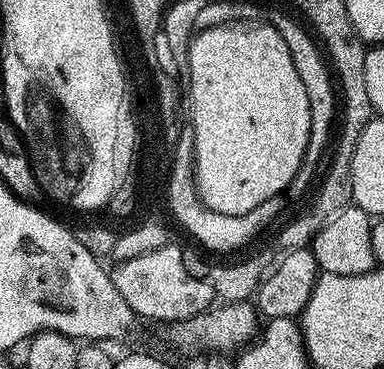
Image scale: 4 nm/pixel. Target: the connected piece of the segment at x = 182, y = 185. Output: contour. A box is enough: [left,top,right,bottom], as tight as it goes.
[167,126,285,252]

